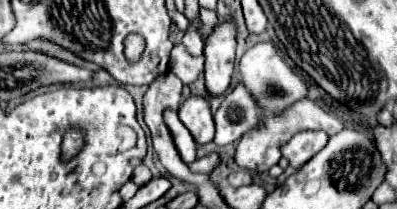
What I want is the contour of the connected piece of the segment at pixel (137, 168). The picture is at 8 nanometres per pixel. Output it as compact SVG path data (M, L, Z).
M132 159L130 161L132 163L132 167L134 167L134 173L132 173L132 181L136 183L136 185L144 185L150 177L152 177L152 173L150 173L150 169L144 165L144 161L140 161L140 159Z

